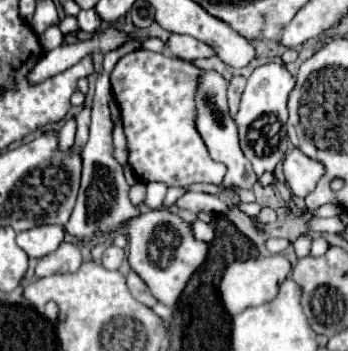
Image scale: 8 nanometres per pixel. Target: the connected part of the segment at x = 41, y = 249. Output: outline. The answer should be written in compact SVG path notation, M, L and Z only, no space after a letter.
M39 225L37 229L27 229L17 233L17 245L35 259L41 259L53 253L61 241L65 239L65 231L59 225Z

